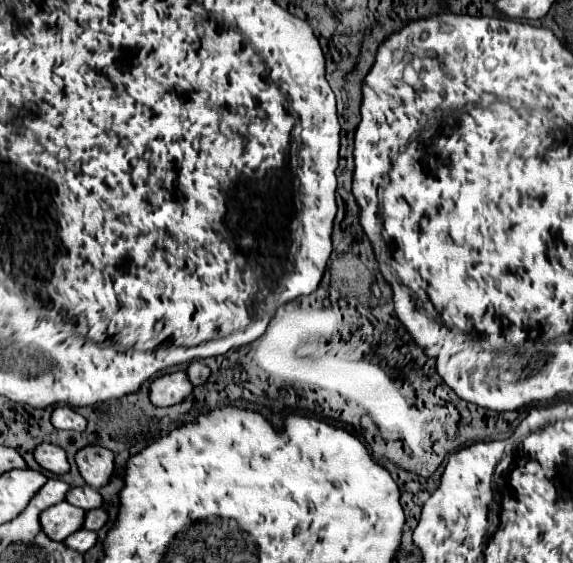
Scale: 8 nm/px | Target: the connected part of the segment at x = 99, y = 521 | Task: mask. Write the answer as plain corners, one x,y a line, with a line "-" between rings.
101,507
101,509
93,509
93,511
87,511
87,517
85,517
85,529
91,529
91,531
99,531
101,527
105,527
109,519
109,513

